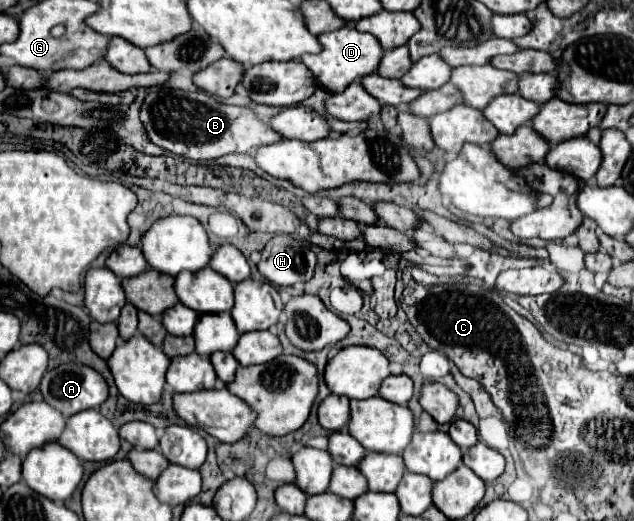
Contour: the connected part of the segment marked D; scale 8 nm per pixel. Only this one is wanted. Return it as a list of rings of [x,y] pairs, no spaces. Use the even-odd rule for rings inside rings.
[[[344,26],[334,32],[318,34],[318,42],[322,50],[318,54],[304,54],[300,62],[312,70],[318,84],[328,92],[342,92],[350,82],[372,74],[376,70],[376,64],[380,62],[380,56],[384,54],[382,46],[372,34],[358,32],[354,26]]]

